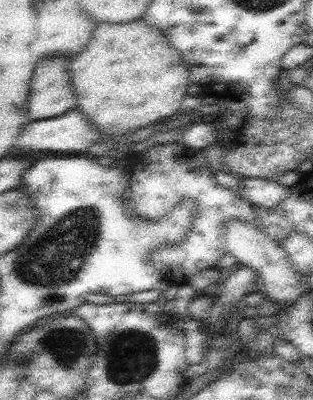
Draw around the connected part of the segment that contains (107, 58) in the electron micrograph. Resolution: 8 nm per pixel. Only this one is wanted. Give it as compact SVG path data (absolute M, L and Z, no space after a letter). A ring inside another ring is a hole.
M143 18L129 23L105 23L101 22L95 28L87 45L70 61L71 77L77 98L76 107L79 108L105 135L110 141L123 141L131 132L148 125L161 122L166 117L172 117L183 111L183 99L187 95L187 88L192 84L189 62L182 56L182 53L171 45L169 38L158 28L148 24Z

